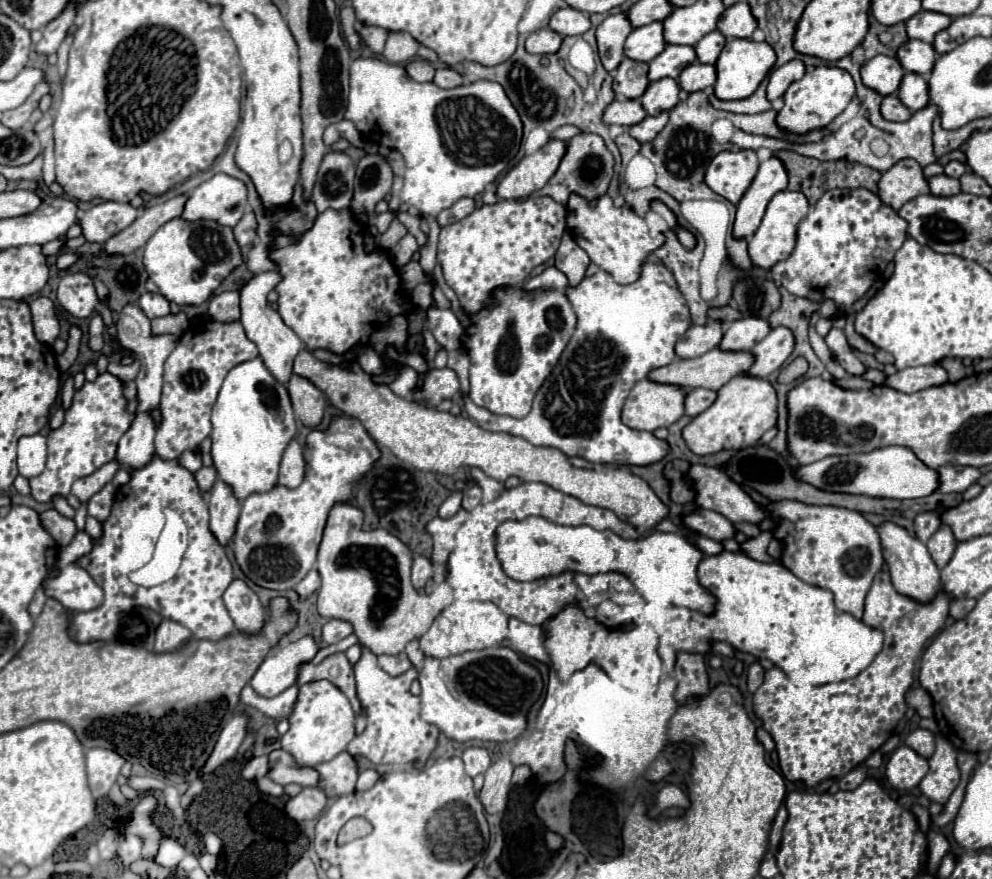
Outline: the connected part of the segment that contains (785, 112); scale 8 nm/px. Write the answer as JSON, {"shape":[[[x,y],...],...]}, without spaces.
{"shape":[[[817,66],[813,70],[807,70],[801,80],[793,82],[787,88],[785,106],[777,114],[777,124],[795,134],[805,134],[809,130],[825,128],[835,116],[839,116],[847,108],[853,96],[855,96],[855,82],[849,72],[837,66]]]}

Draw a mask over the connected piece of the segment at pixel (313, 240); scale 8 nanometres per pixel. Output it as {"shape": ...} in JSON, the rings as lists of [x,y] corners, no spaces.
{"shape":[[[323,212],[317,216],[315,226],[303,234],[297,244],[293,238],[283,234],[277,234],[275,238],[271,258],[279,264],[279,272],[283,274],[281,284],[275,288],[279,294],[279,314],[309,350],[325,348],[335,354],[343,354],[355,344],[371,344],[371,348],[383,354],[385,346],[391,344],[403,352],[403,344],[407,340],[405,312],[411,308],[411,302],[401,296],[399,274],[387,254],[379,250],[367,254],[363,250],[363,234],[365,226],[357,224],[353,216],[345,216],[345,212]]]}

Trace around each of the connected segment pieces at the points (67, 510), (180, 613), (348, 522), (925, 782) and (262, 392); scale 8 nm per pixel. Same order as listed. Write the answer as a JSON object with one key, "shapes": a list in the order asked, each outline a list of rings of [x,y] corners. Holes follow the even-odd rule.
{"shapes":[[[[55,496],[52,500],[54,508],[65,518],[73,518],[75,510],[69,506],[67,499],[61,496]]],[[[153,456],[153,460],[141,468],[141,472],[131,472],[129,484],[121,486],[121,496],[115,500],[111,516],[103,522],[103,538],[93,544],[93,550],[79,560],[79,564],[93,576],[97,578],[97,584],[105,592],[105,600],[101,608],[95,608],[93,612],[75,612],[73,622],[69,628],[71,638],[77,642],[93,642],[93,640],[115,640],[115,634],[121,634],[125,640],[131,642],[141,642],[147,636],[147,626],[141,618],[133,616],[135,606],[145,606],[146,609],[158,612],[161,616],[183,624],[189,628],[189,632],[197,638],[205,640],[217,640],[217,636],[225,636],[225,632],[233,632],[235,624],[223,606],[223,592],[233,580],[233,570],[231,562],[225,554],[225,548],[217,542],[209,528],[209,510],[207,502],[203,500],[203,494],[197,488],[197,482],[189,470],[179,466],[177,460],[161,460],[159,456]],[[163,508],[173,508],[175,512],[181,512],[181,518],[185,524],[189,524],[189,548],[185,550],[185,560],[181,562],[181,568],[175,578],[169,582],[163,582],[159,586],[143,588],[137,586],[129,580],[129,572],[141,568],[145,560],[149,560],[149,552],[153,552],[153,540],[157,540],[157,528],[161,528],[161,512]]],[[[337,504],[329,512],[329,520],[323,532],[323,540],[317,556],[317,570],[321,572],[321,588],[317,598],[317,612],[325,618],[341,618],[349,620],[355,628],[355,636],[359,644],[367,646],[373,654],[399,654],[405,650],[407,642],[421,638],[439,612],[453,604],[453,592],[447,584],[441,584],[441,590],[433,590],[431,594],[419,594],[409,580],[411,574],[411,550],[405,542],[401,542],[391,530],[361,530],[363,516],[361,510],[353,504]]],[[[937,736],[935,754],[929,758],[929,772],[921,780],[919,788],[929,800],[945,804],[953,790],[957,788],[957,784],[959,784],[957,748],[943,736]]],[[[259,356],[229,370],[213,406],[211,424],[211,456],[217,476],[233,484],[239,500],[245,500],[249,492],[269,492],[277,484],[281,452],[295,436],[295,412],[287,386],[275,380]]]]}

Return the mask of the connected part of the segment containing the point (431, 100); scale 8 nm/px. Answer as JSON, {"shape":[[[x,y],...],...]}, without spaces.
{"shape":[[[357,58],[351,64],[349,95],[345,107],[345,118],[355,122],[357,130],[373,142],[373,126],[391,138],[389,146],[399,150],[405,158],[405,180],[401,188],[401,202],[407,208],[415,208],[421,214],[437,216],[441,210],[451,208],[461,198],[473,198],[485,190],[487,184],[495,182],[497,176],[509,166],[521,146],[523,122],[513,108],[505,90],[497,82],[479,80],[469,86],[453,90],[437,88],[433,82],[415,82],[401,64],[389,64],[377,58]]]}

